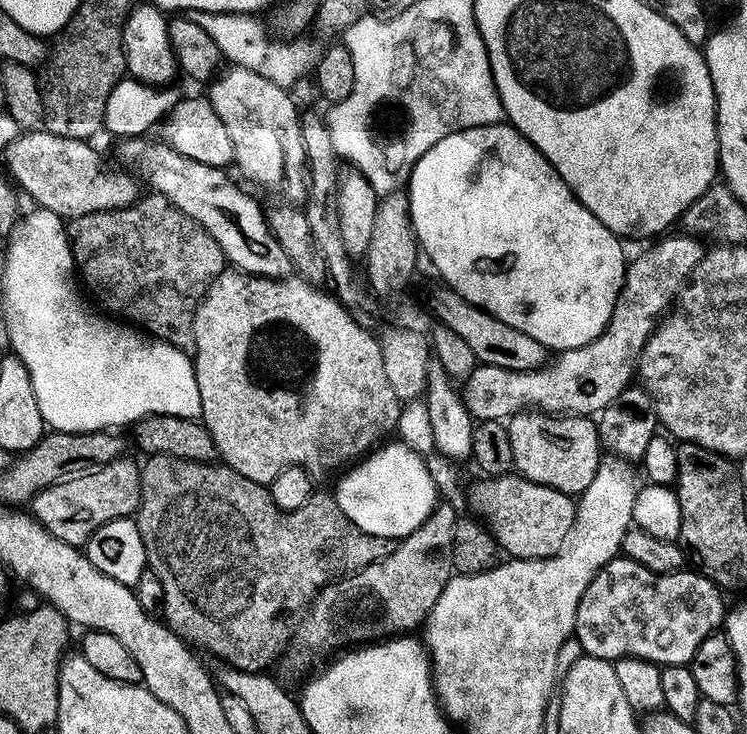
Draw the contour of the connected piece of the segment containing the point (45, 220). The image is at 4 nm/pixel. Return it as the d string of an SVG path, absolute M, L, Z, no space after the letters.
M33 207L31 211L32 213L28 217L25 215L12 229L10 239L7 241L9 244L8 253L4 256L4 303L2 303L2 309L5 312L5 322L8 324L11 351L18 358L22 358L22 362L26 366L28 377L34 386L34 398L38 398L38 410L42 410L45 425L57 432L102 432L119 429L116 428L119 424L135 425L136 421L141 420L143 416L177 416L191 420L197 419L202 410L202 394L198 394L196 366L190 359L189 353L183 348L176 348L174 345L168 344L165 340L145 334L139 327L127 328L127 323L119 324L118 321L111 320L110 317L103 316L100 312L95 312L80 297L81 285L78 283L76 258L72 255L70 232L66 227L64 217L45 208Z

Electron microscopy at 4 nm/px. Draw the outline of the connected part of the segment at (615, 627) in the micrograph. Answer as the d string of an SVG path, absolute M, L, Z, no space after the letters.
M617 556L596 572L575 614L576 637L585 655L599 660L617 661L622 657L638 657L661 667L686 666L691 663L698 646L722 625L728 611L721 589L712 580L688 568L675 572L652 573L648 567L625 556Z

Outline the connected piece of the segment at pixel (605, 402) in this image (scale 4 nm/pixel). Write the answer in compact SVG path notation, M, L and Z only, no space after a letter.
M691 234L665 235L657 239L653 248L631 257L624 273L624 287L608 324L586 346L567 348L553 355L542 367L529 372L506 370L502 366L477 363L476 368L462 384L462 397L468 415L477 421L503 421L533 409L544 414L595 417L611 406L634 380L636 361L650 334L662 317L675 304L677 296L702 262L706 251L703 239Z

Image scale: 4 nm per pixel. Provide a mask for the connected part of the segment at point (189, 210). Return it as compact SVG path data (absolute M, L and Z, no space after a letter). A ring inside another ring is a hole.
M144 136L121 139L123 158L140 171L139 179L149 184L151 191L164 196L182 214L194 218L218 242L225 261L233 269L249 272L252 276L283 278L293 271L290 258L278 246L274 234L268 228L265 209L248 192L243 192L222 168L211 168L194 158L178 154L169 144L159 139L148 141ZM157 140L157 141L156 141Z

